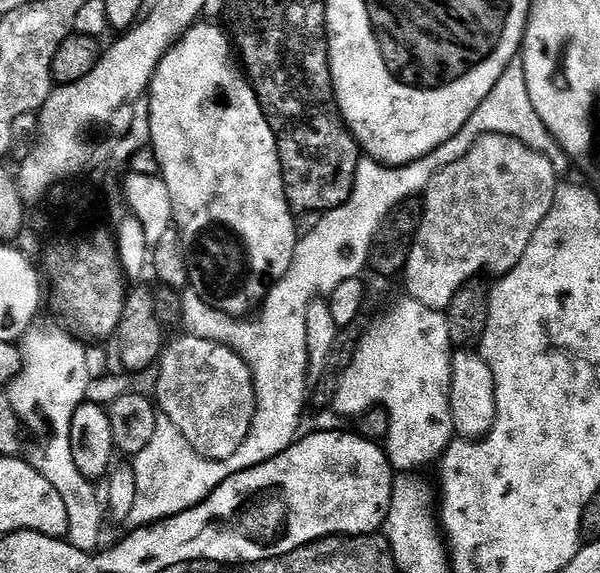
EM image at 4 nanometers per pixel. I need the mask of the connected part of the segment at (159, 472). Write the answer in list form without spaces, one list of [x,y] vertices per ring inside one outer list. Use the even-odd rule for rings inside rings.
[[[515,58],[504,70],[500,82],[496,82],[492,94],[488,94],[488,98],[480,102],[476,114],[472,114],[472,118],[468,118],[464,127],[451,140],[444,142],[444,146],[411,164],[401,164],[395,168],[381,164],[378,160],[359,159],[354,189],[348,202],[322,213],[316,230],[299,239],[292,266],[288,266],[284,278],[274,283],[266,299],[249,318],[229,316],[216,310],[207,300],[193,294],[183,295],[181,327],[196,338],[208,338],[212,342],[228,346],[236,354],[240,354],[240,358],[244,358],[244,362],[252,370],[256,414],[253,415],[248,438],[236,450],[236,454],[231,458],[212,460],[204,458],[192,447],[167,415],[158,413],[156,431],[151,441],[132,460],[136,499],[127,521],[129,527],[154,524],[198,505],[232,474],[278,457],[294,444],[300,434],[298,428],[304,392],[306,390],[307,393],[308,390],[309,358],[305,312],[309,304],[323,294],[334,292],[336,286],[359,279],[363,275],[361,272],[367,271],[374,235],[378,233],[378,227],[387,214],[405,200],[425,193],[439,170],[468,154],[471,146],[489,132],[499,132],[501,136],[511,137],[535,152],[548,154],[555,169],[567,167],[565,153],[556,148],[554,137],[544,126],[540,114],[536,114],[532,98],[528,98],[524,62]]]

